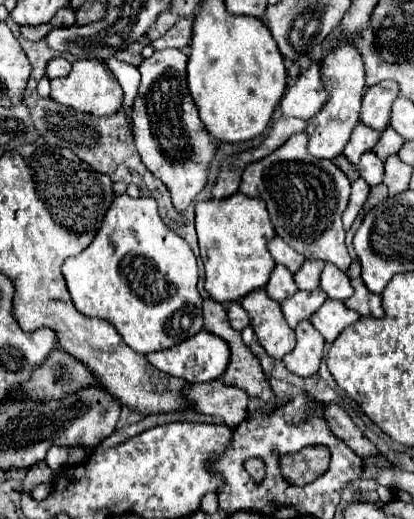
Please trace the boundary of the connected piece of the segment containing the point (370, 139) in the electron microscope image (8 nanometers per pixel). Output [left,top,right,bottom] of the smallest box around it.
[344,122,380,164]

